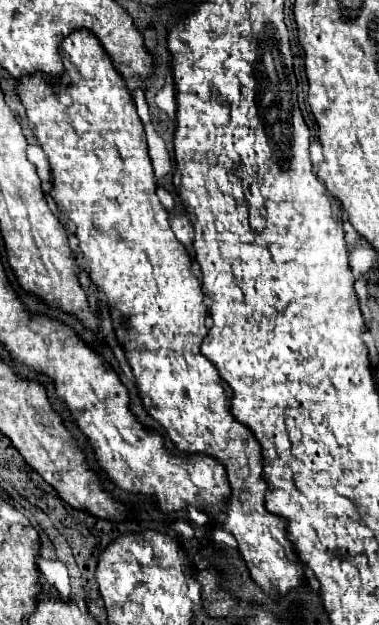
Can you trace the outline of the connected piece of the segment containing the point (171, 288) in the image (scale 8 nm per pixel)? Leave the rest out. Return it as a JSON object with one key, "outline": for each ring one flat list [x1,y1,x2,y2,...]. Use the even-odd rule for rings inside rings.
{"outline":[[89,30,71,32,61,42,59,54,65,64,65,74,61,78,33,74,17,82,33,134,51,162,51,198,57,204,61,220,67,218,77,226,75,236,79,238,79,246,91,270,89,278,99,292,105,294,109,314,115,322,115,334,119,336,125,358,137,378,145,410,165,428,179,452,207,454,225,466,231,498,223,528,235,536,239,552,257,586,271,596,283,598,289,590,303,584,305,568,293,542,287,538,285,520,265,510,267,486,261,478,261,446,253,432,231,416,231,392,227,392,227,384,219,378,217,368,199,350,207,336,207,306,203,302,201,282,191,272,189,252,175,238,169,224,169,212,155,194,157,184,153,182,143,122,137,116,137,108,123,78],[119,316,129,316,127,328,119,324]]}

